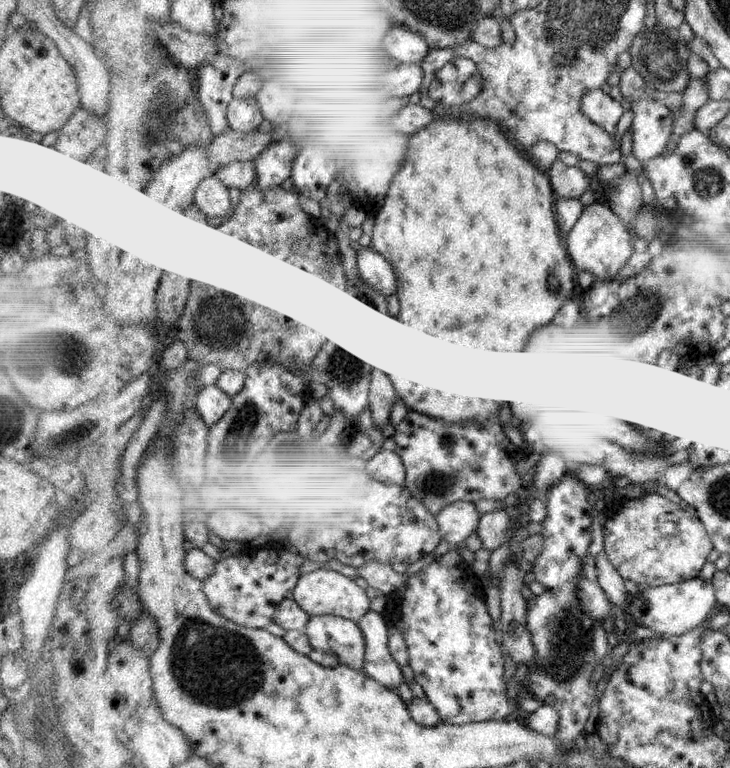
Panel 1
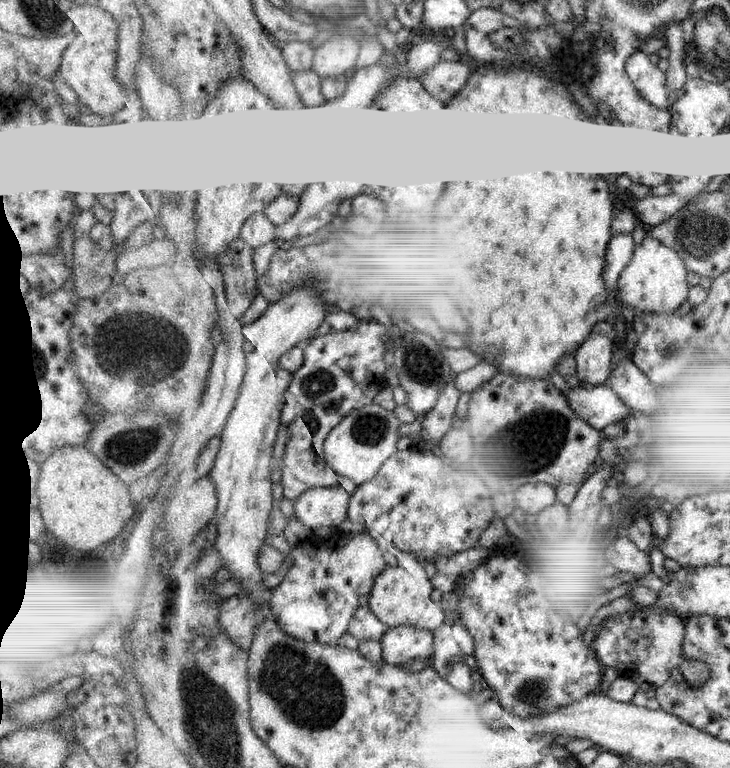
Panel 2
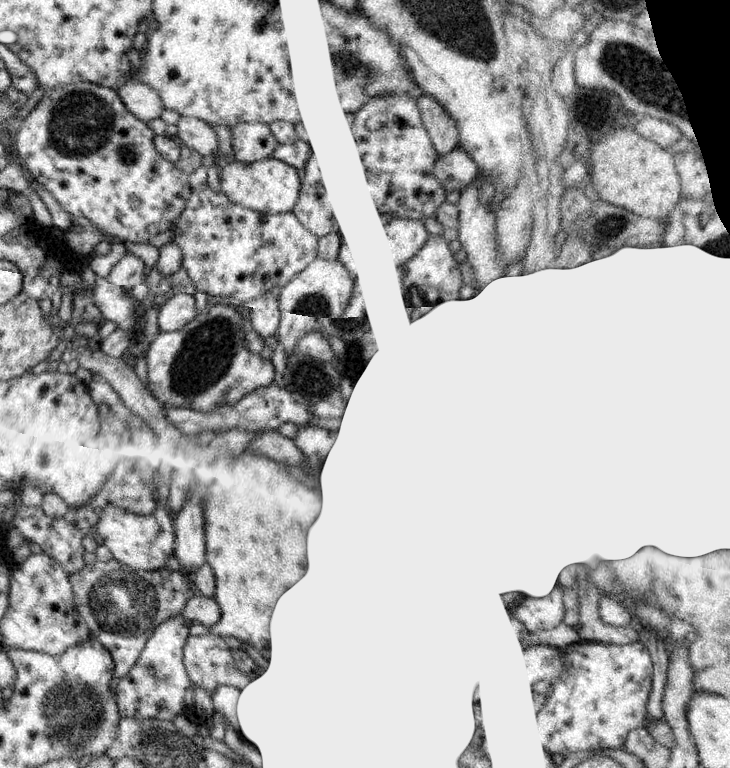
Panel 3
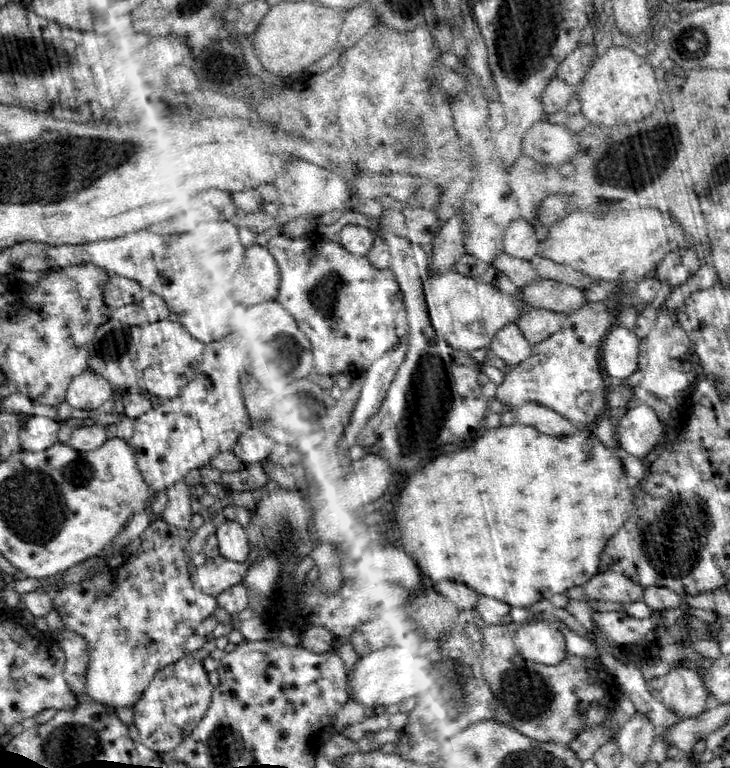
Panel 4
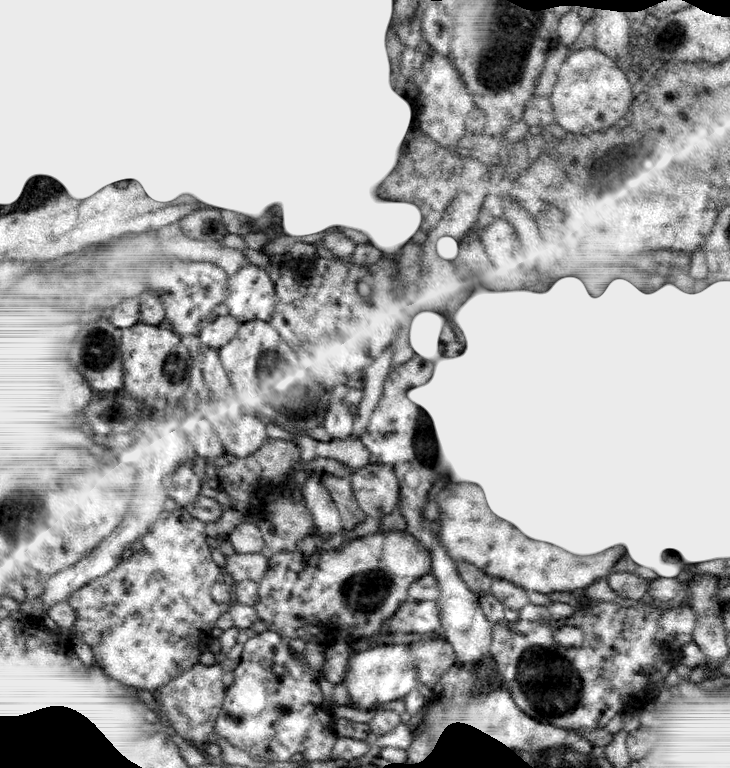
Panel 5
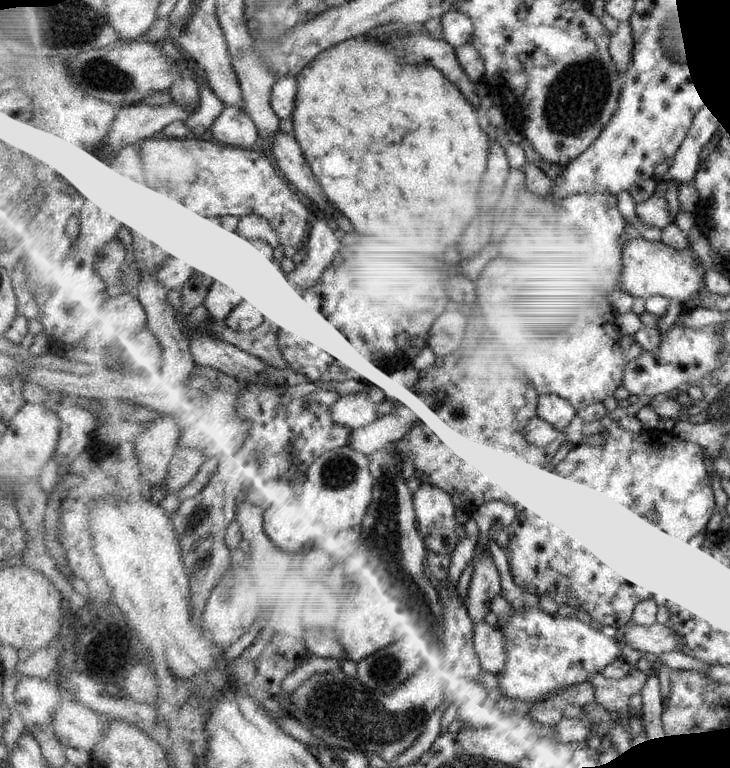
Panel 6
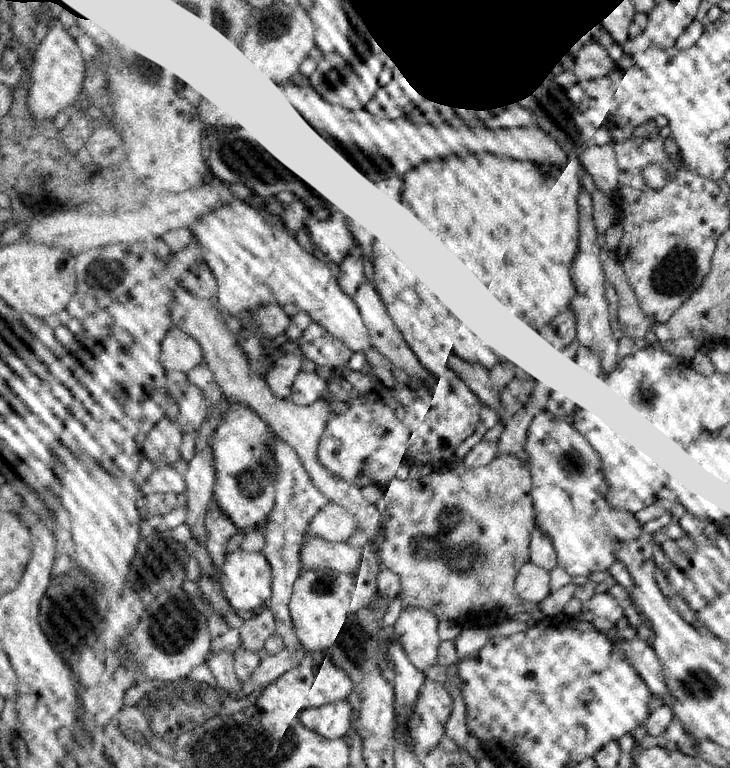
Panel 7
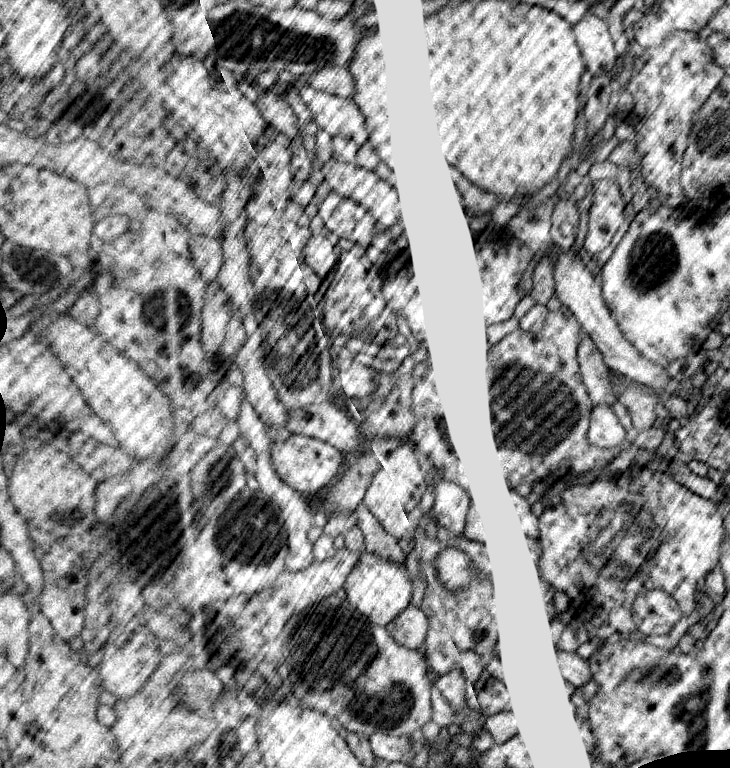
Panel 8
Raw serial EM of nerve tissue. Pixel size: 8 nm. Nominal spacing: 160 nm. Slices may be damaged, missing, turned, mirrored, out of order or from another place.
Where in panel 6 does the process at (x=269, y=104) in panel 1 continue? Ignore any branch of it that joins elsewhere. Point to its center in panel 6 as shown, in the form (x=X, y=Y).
(x=234, y=126)

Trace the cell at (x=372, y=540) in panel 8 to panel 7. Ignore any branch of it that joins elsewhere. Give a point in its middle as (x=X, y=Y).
(x=297, y=500)

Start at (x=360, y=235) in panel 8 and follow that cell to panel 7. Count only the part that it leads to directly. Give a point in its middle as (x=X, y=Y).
(x=317, y=344)

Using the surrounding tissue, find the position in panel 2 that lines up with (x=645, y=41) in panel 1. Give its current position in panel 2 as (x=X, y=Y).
(x=698, y=22)

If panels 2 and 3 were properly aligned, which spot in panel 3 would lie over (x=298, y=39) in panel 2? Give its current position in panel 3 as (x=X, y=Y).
(x=586, y=607)

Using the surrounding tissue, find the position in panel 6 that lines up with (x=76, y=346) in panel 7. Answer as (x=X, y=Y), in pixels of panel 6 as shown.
(x=35, y=367)

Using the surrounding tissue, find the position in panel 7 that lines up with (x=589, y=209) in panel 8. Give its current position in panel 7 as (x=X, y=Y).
(x=574, y=337)

